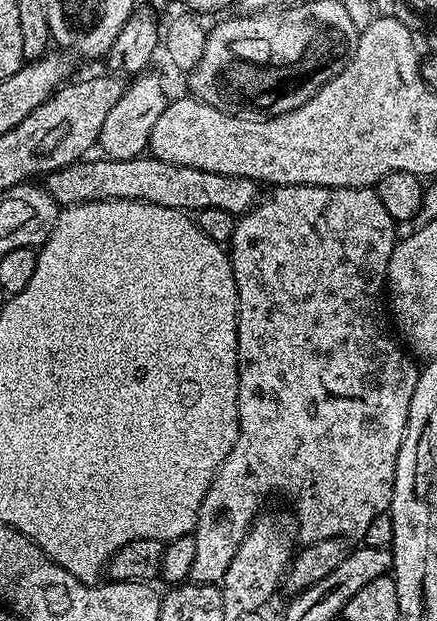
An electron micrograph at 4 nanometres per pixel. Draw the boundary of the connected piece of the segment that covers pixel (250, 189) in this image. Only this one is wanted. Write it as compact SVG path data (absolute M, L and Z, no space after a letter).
M151 154L137 155L130 160L89 159L93 158L82 158L76 164L69 164L66 168L60 168L59 171L48 173L44 177L43 187L58 206L86 204L92 200L145 200L155 206L178 208L180 212L186 214L198 214L209 207L217 207L219 210L229 211L236 218L248 212L259 199L259 191L257 192L257 188L259 189L258 181L246 176L215 174L211 170L199 170L195 166L179 166L155 158Z

